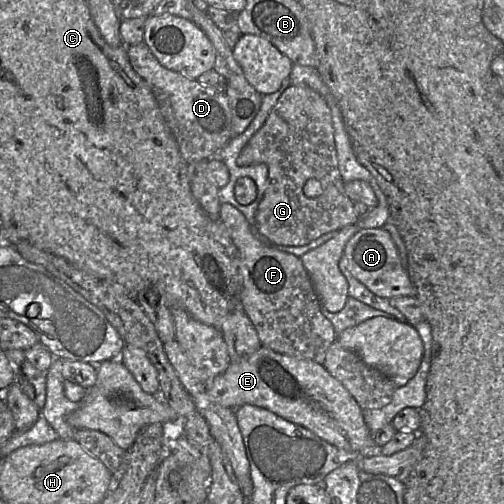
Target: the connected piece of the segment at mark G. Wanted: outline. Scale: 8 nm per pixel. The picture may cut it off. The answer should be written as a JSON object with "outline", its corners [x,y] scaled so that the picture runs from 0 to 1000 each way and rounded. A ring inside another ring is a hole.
{"outline":[[[575,171],[552,196],[524,248],[506,264],[478,298],[470,327],[476,331],[528,325],[532,363],[508,421],[508,448],[536,478],[567,488],[601,488],[631,470],[675,458],[704,444],[712,433],[702,421],[702,403],[688,391],[683,359],[671,333],[657,218],[647,198],[609,171]],[[609,357],[631,357],[641,381],[631,391],[611,391],[601,373]]]}

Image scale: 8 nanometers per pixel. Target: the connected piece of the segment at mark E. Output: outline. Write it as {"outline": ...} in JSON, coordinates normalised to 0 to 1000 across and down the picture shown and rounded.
{"outline":[[[520,685],[506,698],[458,718],[446,738],[411,756],[409,766],[413,790],[438,806],[472,810],[484,802],[498,802],[528,810],[575,837],[609,849],[675,891],[718,905],[750,895],[740,861],[724,839],[720,812],[643,724],[619,714],[558,702]]]}

